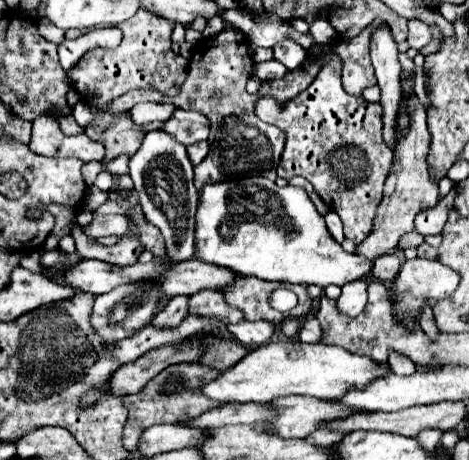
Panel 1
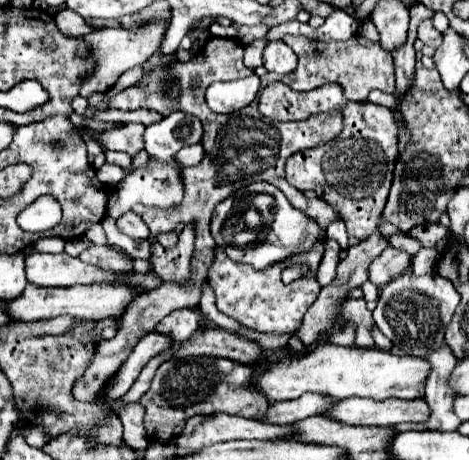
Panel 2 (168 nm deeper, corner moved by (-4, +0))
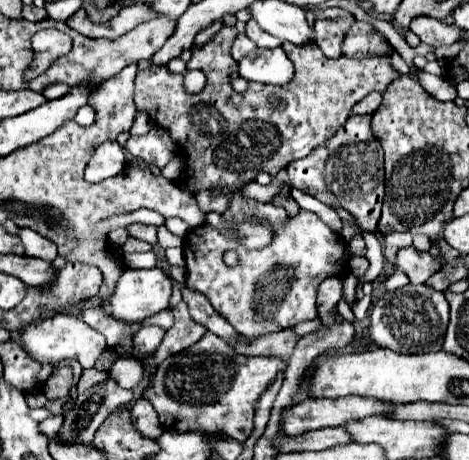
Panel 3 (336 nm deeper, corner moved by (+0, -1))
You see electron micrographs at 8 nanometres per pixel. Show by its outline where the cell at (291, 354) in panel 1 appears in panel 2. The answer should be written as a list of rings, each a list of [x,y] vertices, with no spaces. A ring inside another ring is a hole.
[[[334,343],[316,345],[312,351],[302,357],[290,357],[280,363],[272,363],[268,371],[258,379],[256,389],[264,391],[264,395],[272,401],[288,401],[298,399],[308,391],[328,393],[336,399],[348,397],[368,397],[368,399],[420,399],[424,397],[424,383],[430,375],[430,363],[418,357],[394,355],[382,349],[358,349],[358,347],[342,347]]]

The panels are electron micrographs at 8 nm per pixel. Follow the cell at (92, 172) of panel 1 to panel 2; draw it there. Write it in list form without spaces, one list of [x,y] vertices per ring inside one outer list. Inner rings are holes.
[[[106,151],[105,152],[105,161],[109,163],[116,163],[122,168],[126,168],[131,165],[131,158],[128,154],[124,152],[117,151]]]

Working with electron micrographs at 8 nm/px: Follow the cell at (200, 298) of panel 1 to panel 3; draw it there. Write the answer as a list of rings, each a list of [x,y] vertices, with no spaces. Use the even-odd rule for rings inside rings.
[[[142,326],[138,330],[138,334],[134,336],[134,356],[138,360],[146,360],[148,354],[156,352],[162,338],[164,338],[164,330],[158,326]]]

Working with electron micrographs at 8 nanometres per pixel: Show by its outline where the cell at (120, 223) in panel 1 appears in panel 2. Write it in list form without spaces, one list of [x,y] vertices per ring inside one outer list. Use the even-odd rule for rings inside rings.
[[[128,211],[124,213],[118,221],[116,221],[118,229],[122,233],[126,233],[128,237],[134,237],[134,239],[150,239],[150,229],[148,225],[134,213],[134,211]]]

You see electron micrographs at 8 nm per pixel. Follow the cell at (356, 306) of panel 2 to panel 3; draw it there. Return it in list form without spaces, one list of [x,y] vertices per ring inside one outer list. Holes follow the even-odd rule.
[[[348,274],[344,278],[344,298],[346,298],[348,306],[352,306],[356,302],[356,286],[358,286],[358,278],[354,274]]]

